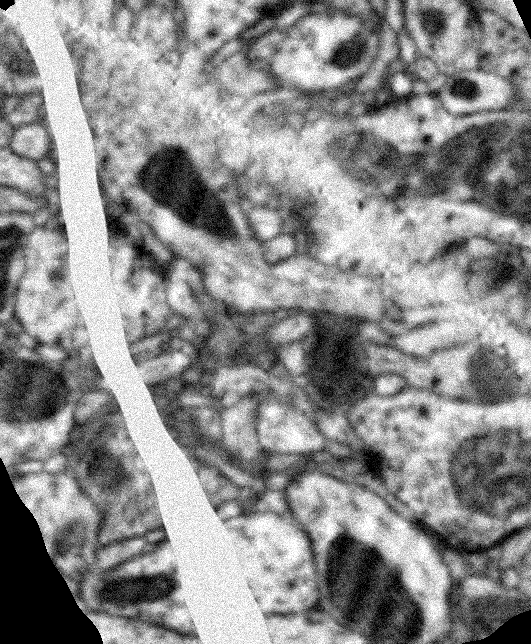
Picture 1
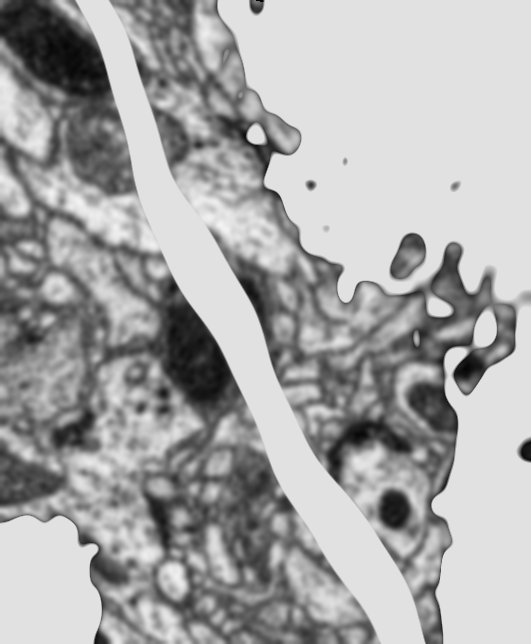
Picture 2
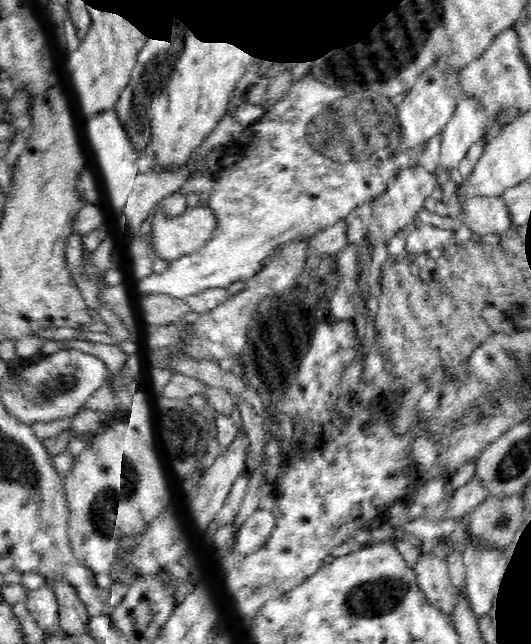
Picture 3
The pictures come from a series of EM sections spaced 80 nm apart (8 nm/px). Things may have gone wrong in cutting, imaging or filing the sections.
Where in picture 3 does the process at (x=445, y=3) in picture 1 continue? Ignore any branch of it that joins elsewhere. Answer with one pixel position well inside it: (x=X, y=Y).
(x=497, y=523)

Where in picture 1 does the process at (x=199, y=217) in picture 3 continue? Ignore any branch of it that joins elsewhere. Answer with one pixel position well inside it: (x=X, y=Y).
(x=281, y=429)

